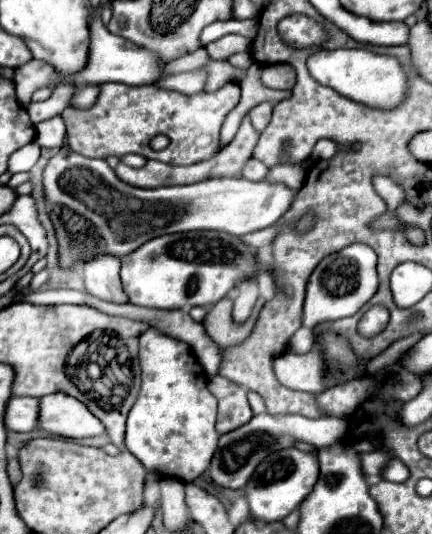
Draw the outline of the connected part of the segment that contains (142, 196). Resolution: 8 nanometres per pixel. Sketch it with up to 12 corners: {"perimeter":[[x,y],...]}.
{"perimeter":[[60,149],[58,267],[184,231],[272,227],[294,191],[244,177],[142,189]]}

